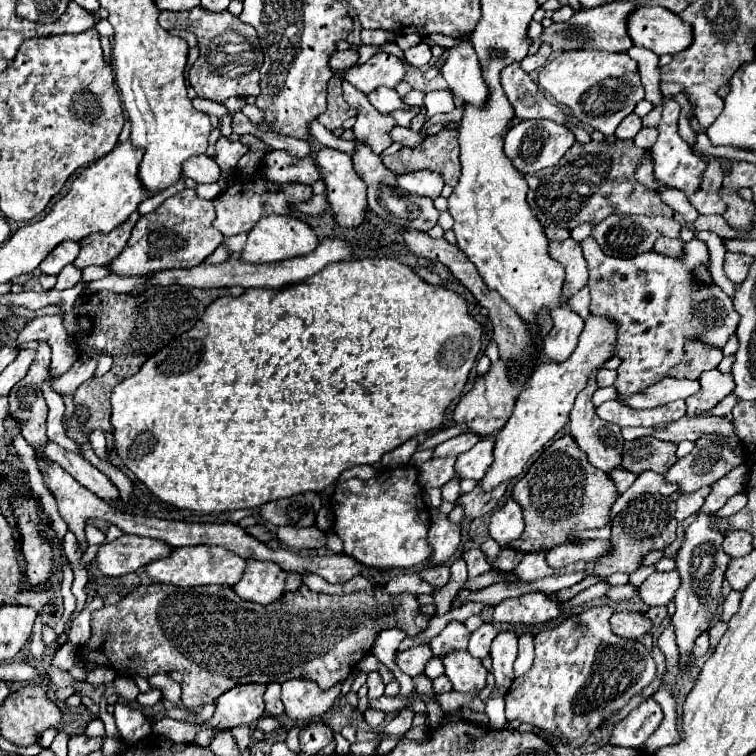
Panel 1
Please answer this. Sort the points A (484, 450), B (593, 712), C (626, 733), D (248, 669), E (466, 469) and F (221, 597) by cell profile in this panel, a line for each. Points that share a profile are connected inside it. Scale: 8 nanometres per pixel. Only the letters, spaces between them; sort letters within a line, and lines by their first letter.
A E
B
C
D F

